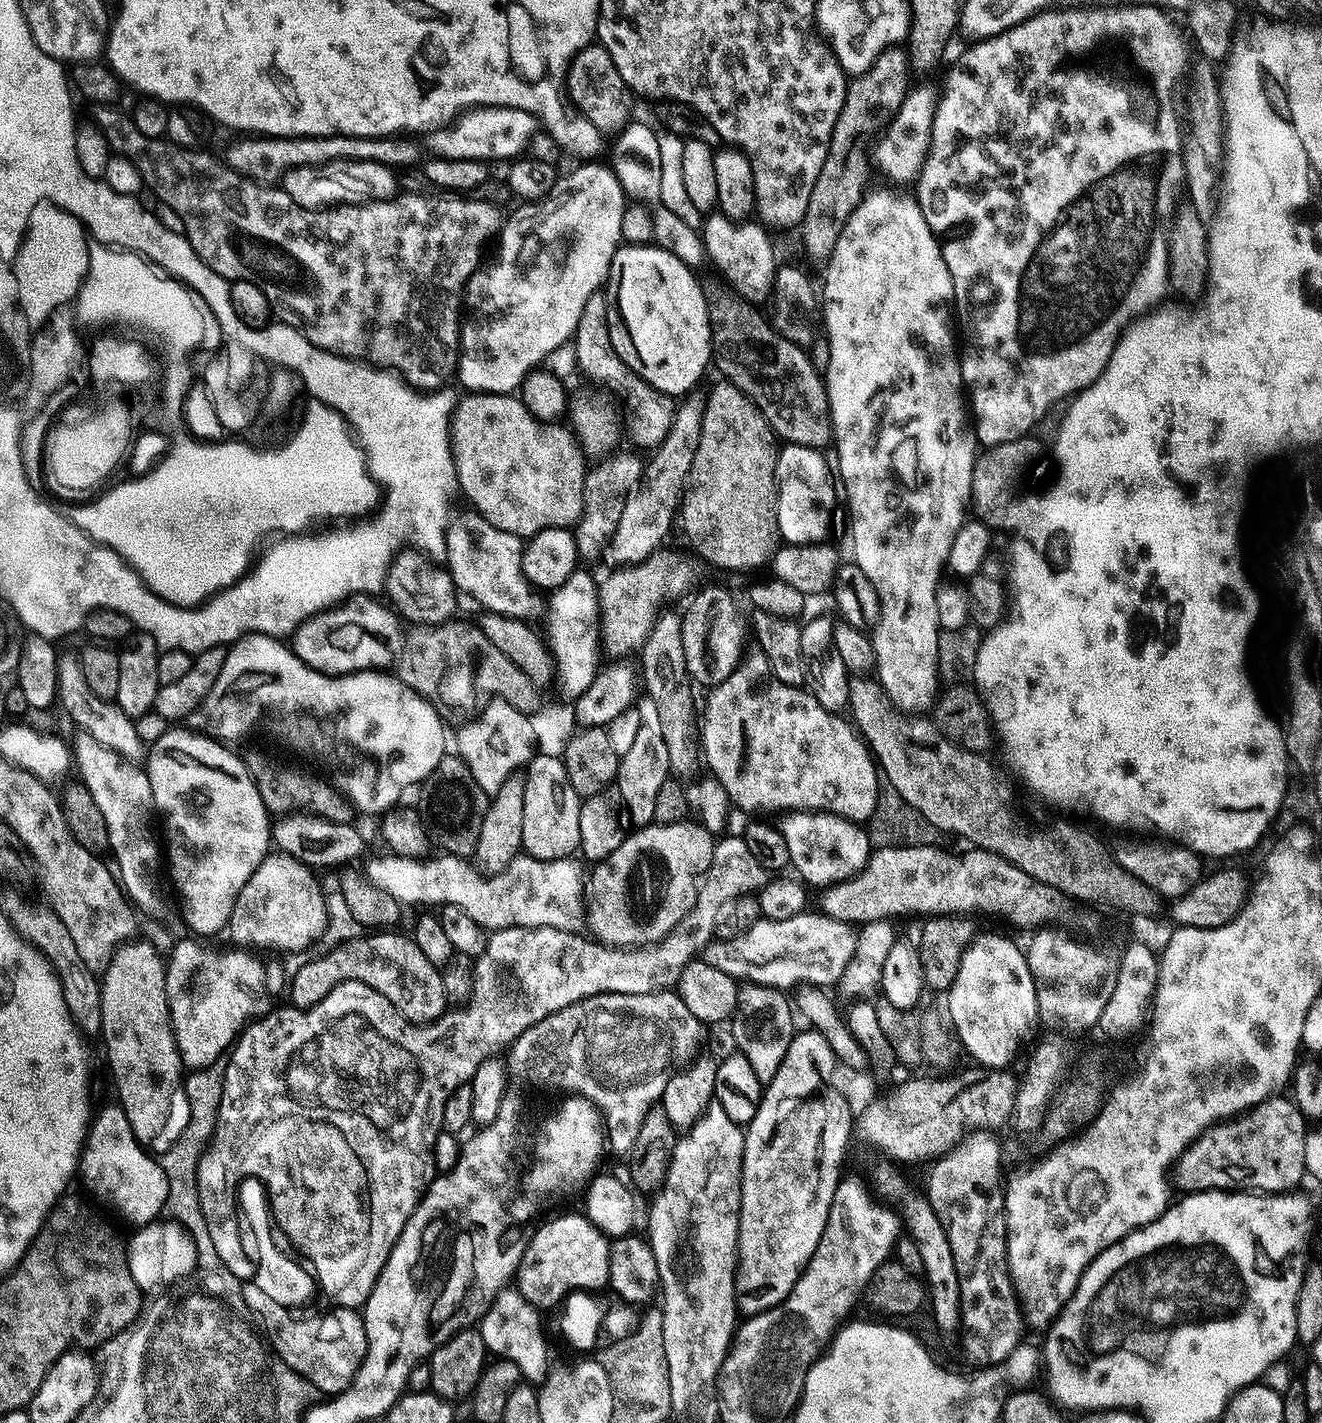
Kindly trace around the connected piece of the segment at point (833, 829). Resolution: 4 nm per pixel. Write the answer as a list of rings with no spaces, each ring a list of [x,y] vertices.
[[[788,810],[778,820],[782,838],[786,838],[786,846],[790,849],[790,865],[796,868],[795,875],[805,885],[817,884],[823,890],[829,884],[837,884],[857,876],[866,866],[870,855],[868,836],[859,823],[843,820],[832,812],[806,812]]]

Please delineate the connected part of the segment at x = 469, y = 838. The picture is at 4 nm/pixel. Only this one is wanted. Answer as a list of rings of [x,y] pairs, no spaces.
[[[446,754],[434,766],[434,770],[419,785],[420,804],[418,811],[424,828],[428,831],[428,839],[436,844],[441,853],[449,856],[475,857],[478,846],[478,834],[482,834],[482,818],[486,818],[486,810],[490,803],[490,793],[482,790],[478,782],[474,782],[474,774],[470,774],[470,766],[461,760],[459,755]]]

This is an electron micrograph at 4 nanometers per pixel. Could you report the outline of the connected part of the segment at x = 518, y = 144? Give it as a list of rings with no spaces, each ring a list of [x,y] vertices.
[[[476,106],[442,128],[434,128],[423,137],[422,144],[442,160],[510,160],[523,157],[529,151],[538,131],[536,117],[517,108],[489,108]]]

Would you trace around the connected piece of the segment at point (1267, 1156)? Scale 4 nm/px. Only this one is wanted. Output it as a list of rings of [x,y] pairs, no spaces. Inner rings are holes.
[[[1273,1098],[1263,1100],[1261,1104],[1247,1112],[1219,1124],[1213,1124],[1181,1154],[1174,1165],[1174,1184],[1185,1193],[1193,1192],[1230,1192],[1247,1190],[1253,1194],[1288,1194],[1300,1179],[1306,1176],[1304,1159],[1306,1158],[1306,1119],[1291,1099]]]

